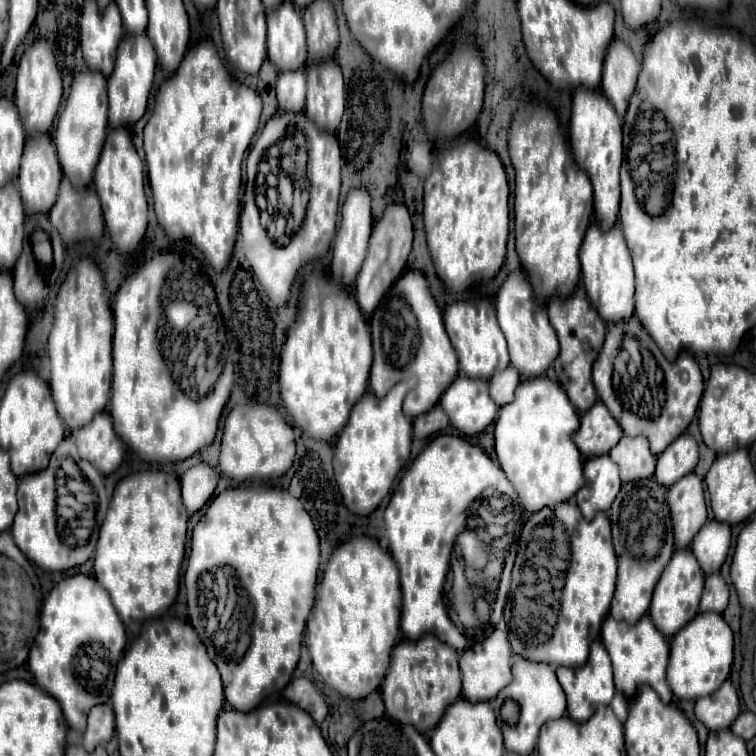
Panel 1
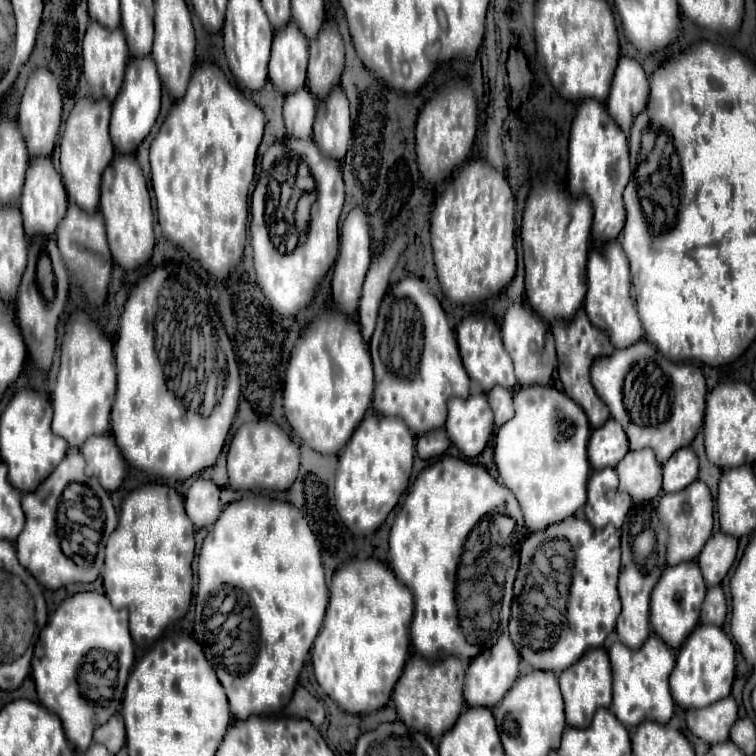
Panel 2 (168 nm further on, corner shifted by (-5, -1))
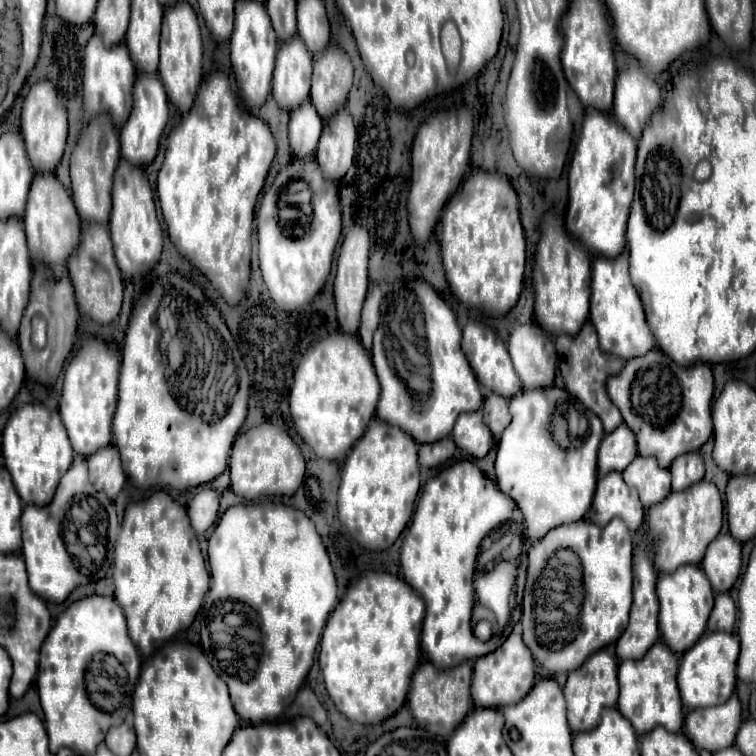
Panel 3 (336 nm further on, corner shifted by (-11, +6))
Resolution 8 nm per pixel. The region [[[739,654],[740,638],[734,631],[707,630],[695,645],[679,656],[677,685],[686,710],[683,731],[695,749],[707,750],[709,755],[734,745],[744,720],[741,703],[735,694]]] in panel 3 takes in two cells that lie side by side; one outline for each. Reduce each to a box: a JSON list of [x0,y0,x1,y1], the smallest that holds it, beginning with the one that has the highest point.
[[677,630,740,711],[683,694,744,755]]

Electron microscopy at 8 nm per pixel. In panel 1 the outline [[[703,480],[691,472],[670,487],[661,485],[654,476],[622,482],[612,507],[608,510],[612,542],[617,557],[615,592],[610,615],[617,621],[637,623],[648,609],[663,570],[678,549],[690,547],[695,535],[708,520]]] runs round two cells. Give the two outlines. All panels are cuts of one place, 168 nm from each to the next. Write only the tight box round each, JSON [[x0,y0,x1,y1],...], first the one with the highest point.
[[667,472,708,550],[607,476,676,625]]

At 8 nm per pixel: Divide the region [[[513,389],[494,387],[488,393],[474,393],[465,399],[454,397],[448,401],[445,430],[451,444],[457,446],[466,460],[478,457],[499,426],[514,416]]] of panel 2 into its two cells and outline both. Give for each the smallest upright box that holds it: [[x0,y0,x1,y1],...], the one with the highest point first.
[[485,387,514,427],[445,393,494,460]]

